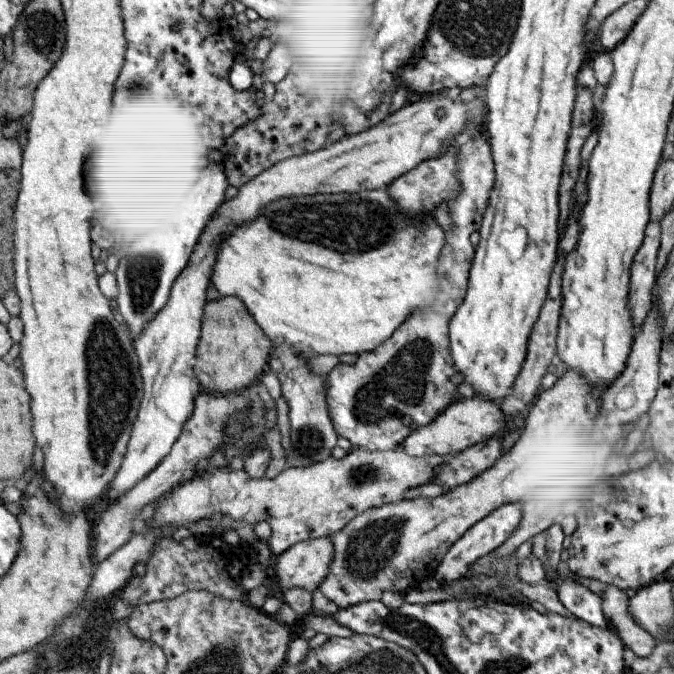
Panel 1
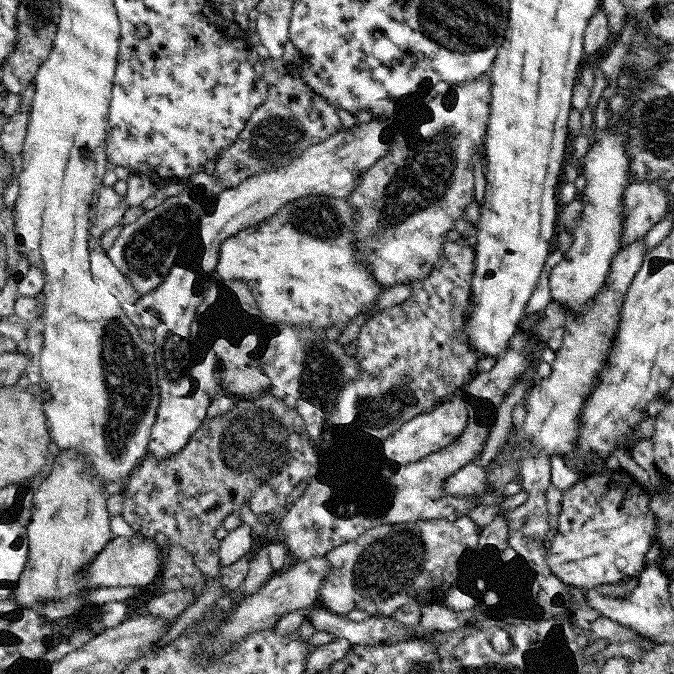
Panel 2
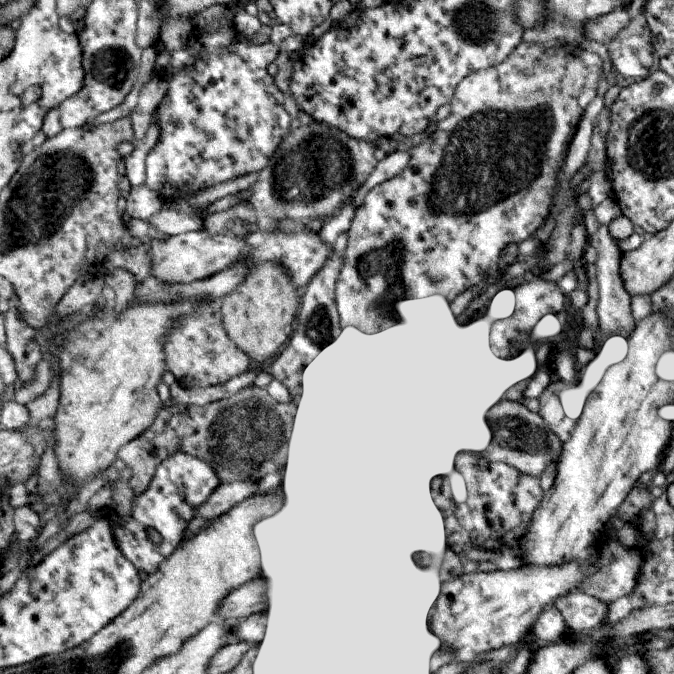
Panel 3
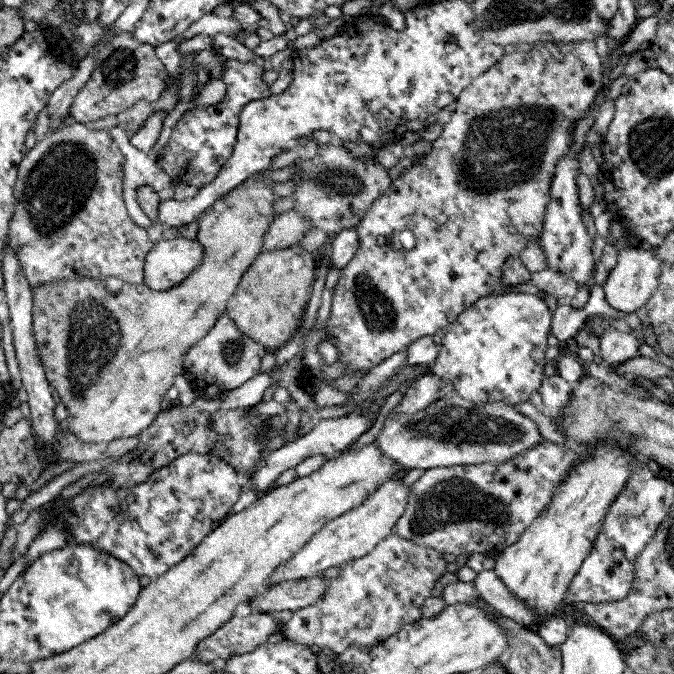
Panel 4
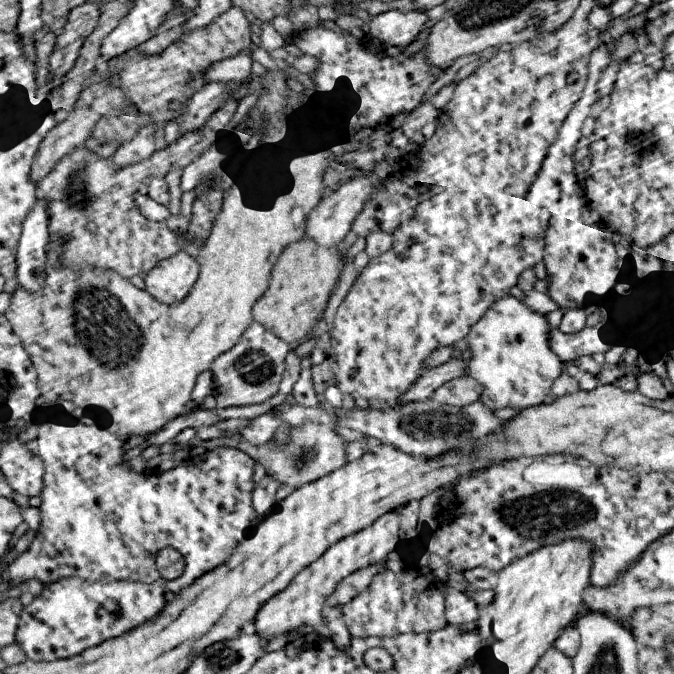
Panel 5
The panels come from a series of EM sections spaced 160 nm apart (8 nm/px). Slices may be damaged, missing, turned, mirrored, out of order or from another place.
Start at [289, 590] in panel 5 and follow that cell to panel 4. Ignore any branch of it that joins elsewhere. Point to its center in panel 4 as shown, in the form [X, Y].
[354, 535]

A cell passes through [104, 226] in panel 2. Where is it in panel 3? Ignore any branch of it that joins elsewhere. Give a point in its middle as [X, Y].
[141, 204]

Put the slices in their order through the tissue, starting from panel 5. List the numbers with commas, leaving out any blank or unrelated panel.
5, 4, 3, 2, 1

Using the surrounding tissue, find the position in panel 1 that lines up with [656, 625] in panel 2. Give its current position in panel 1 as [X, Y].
[669, 634]

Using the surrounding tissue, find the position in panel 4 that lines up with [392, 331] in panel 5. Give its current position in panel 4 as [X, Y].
[378, 327]

